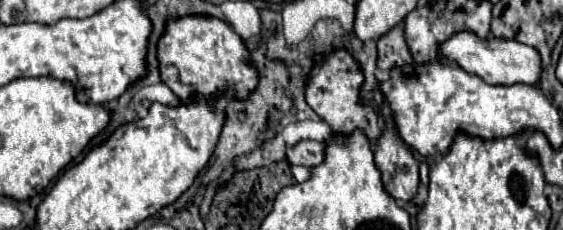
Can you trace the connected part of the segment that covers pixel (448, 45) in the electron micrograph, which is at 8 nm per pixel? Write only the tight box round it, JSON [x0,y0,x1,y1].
[438,30,540,84]

